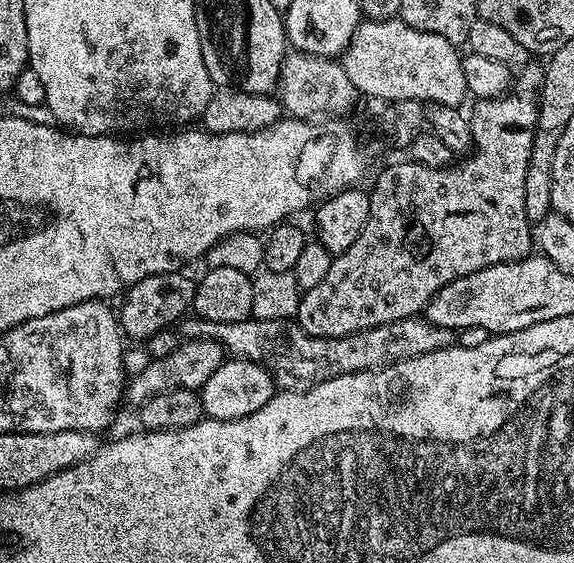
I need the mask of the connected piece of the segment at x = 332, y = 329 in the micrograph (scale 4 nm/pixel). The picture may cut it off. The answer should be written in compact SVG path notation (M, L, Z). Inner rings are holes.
M524 68L519 71L518 77L514 82L516 94L508 92L498 98L481 98L471 103L473 106L468 122L472 133L472 151L467 156L453 161L452 165L444 166L440 170L426 168L421 162L411 160L396 162L393 166L386 167L377 176L376 187L371 187L368 196L370 200L370 216L366 220L366 228L362 228L362 236L358 236L358 240L354 240L354 244L350 244L350 248L346 248L346 252L333 257L330 264L330 272L326 272L326 276L322 276L322 280L318 284L314 284L314 288L301 293L300 303L296 309L296 317L294 319L297 326L301 326L310 336L341 338L342 336L350 336L354 332L362 332L375 326L397 322L403 318L414 318L423 311L429 300L442 287L453 282L455 278L470 276L470 272L478 272L482 268L493 266L494 264L522 260L533 253L534 226L526 216L526 168L530 168L530 152L534 148L534 132L536 131L536 121L540 111L538 95L540 93L542 74L539 69L532 69Z

